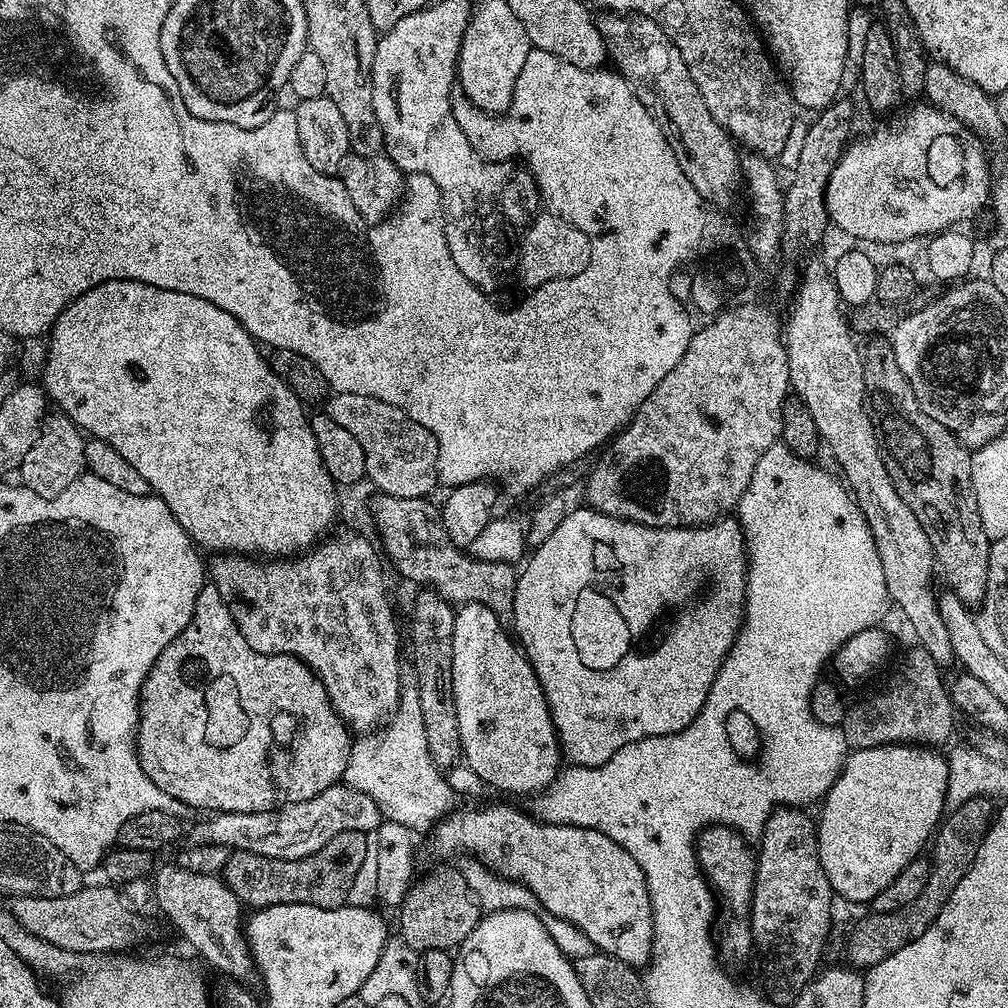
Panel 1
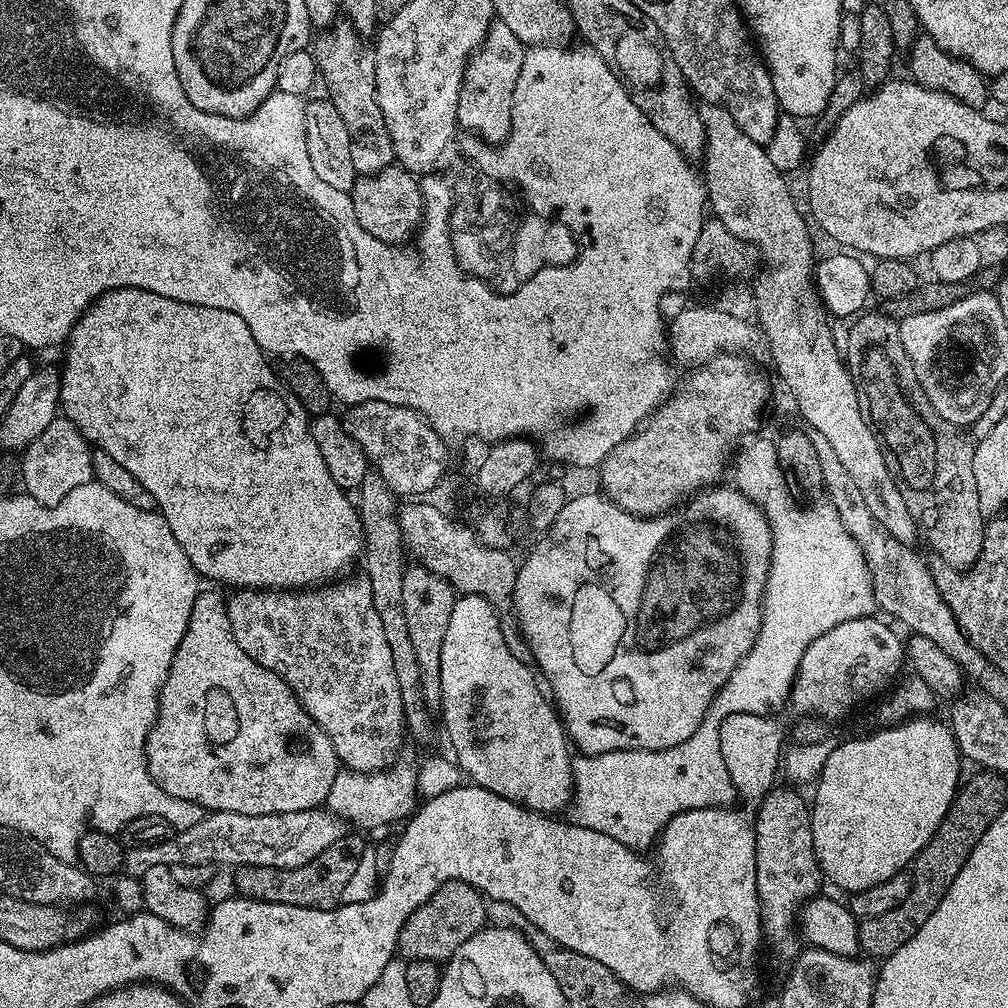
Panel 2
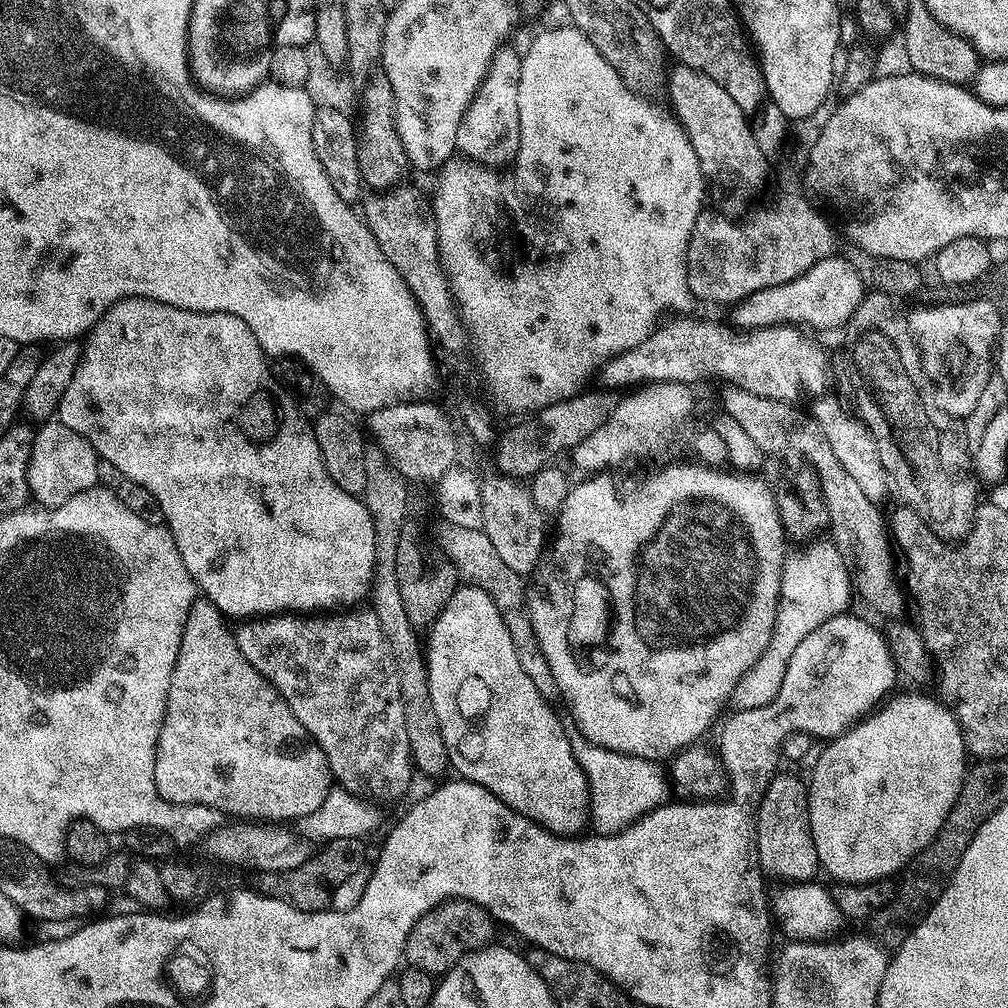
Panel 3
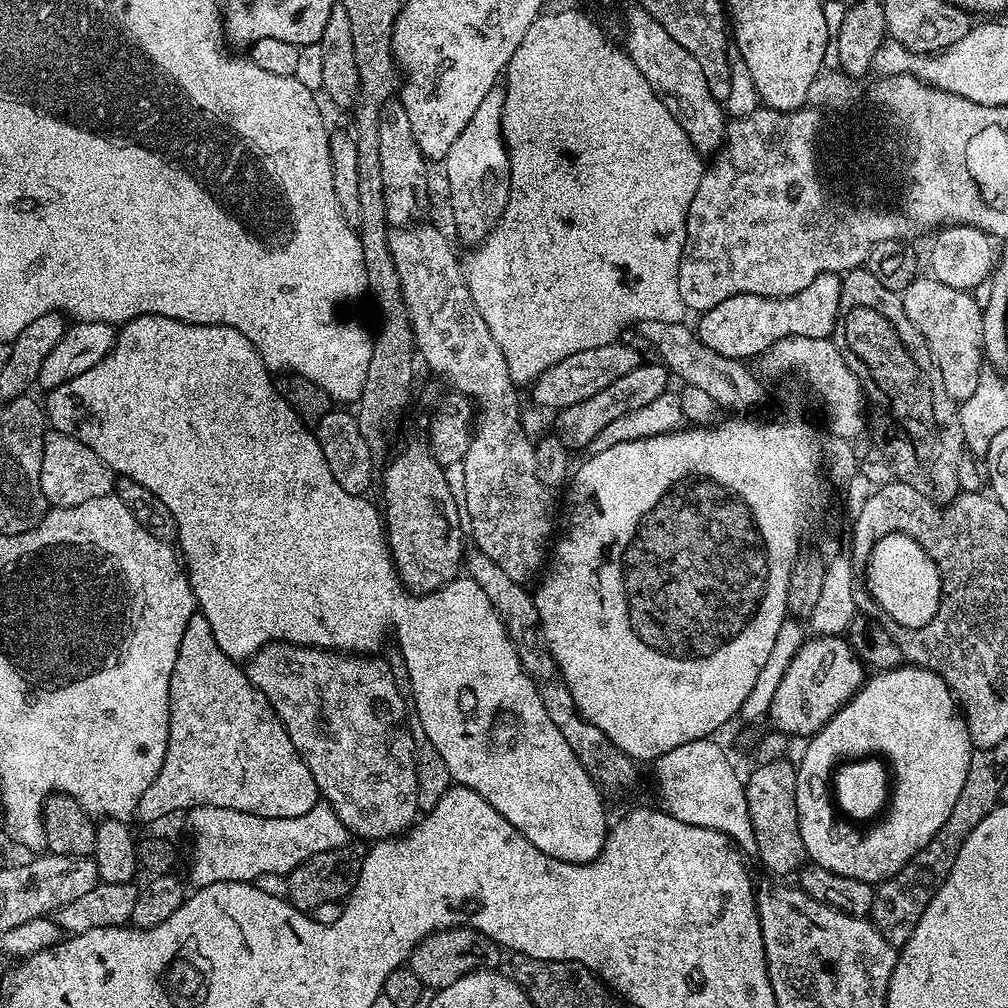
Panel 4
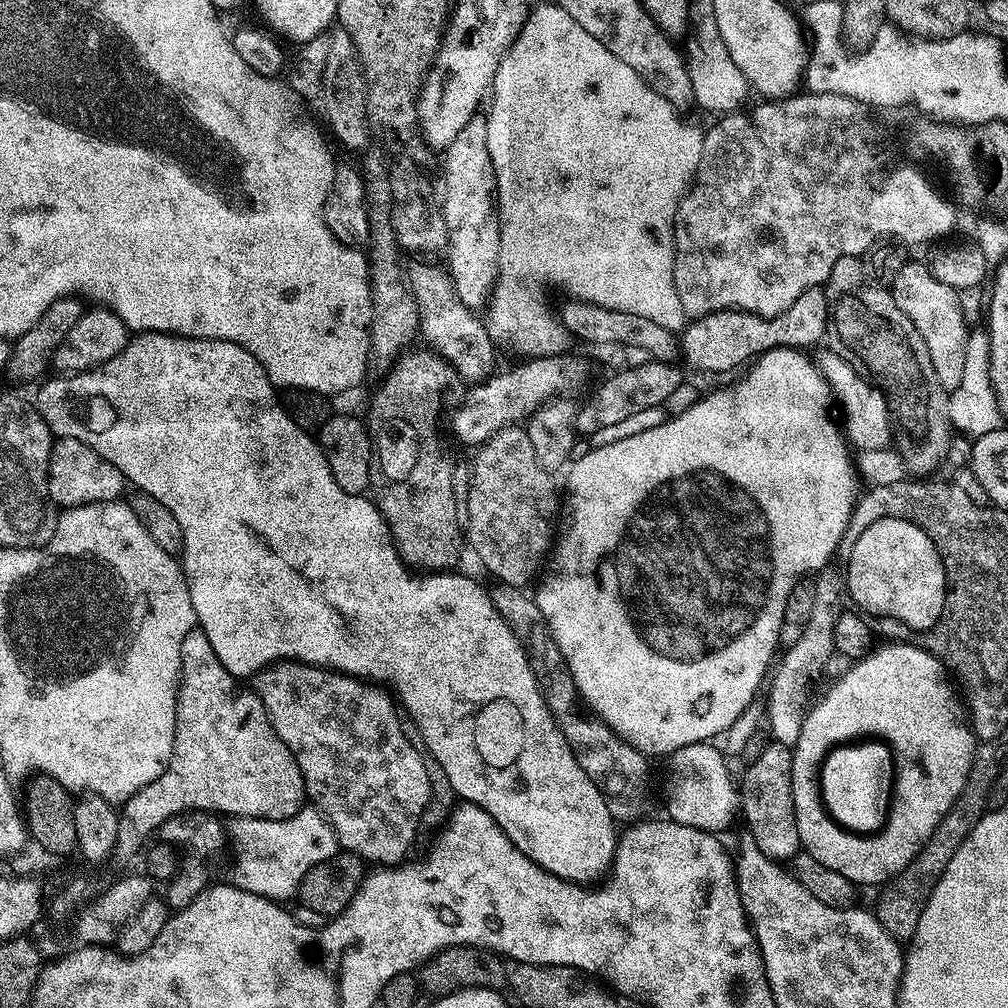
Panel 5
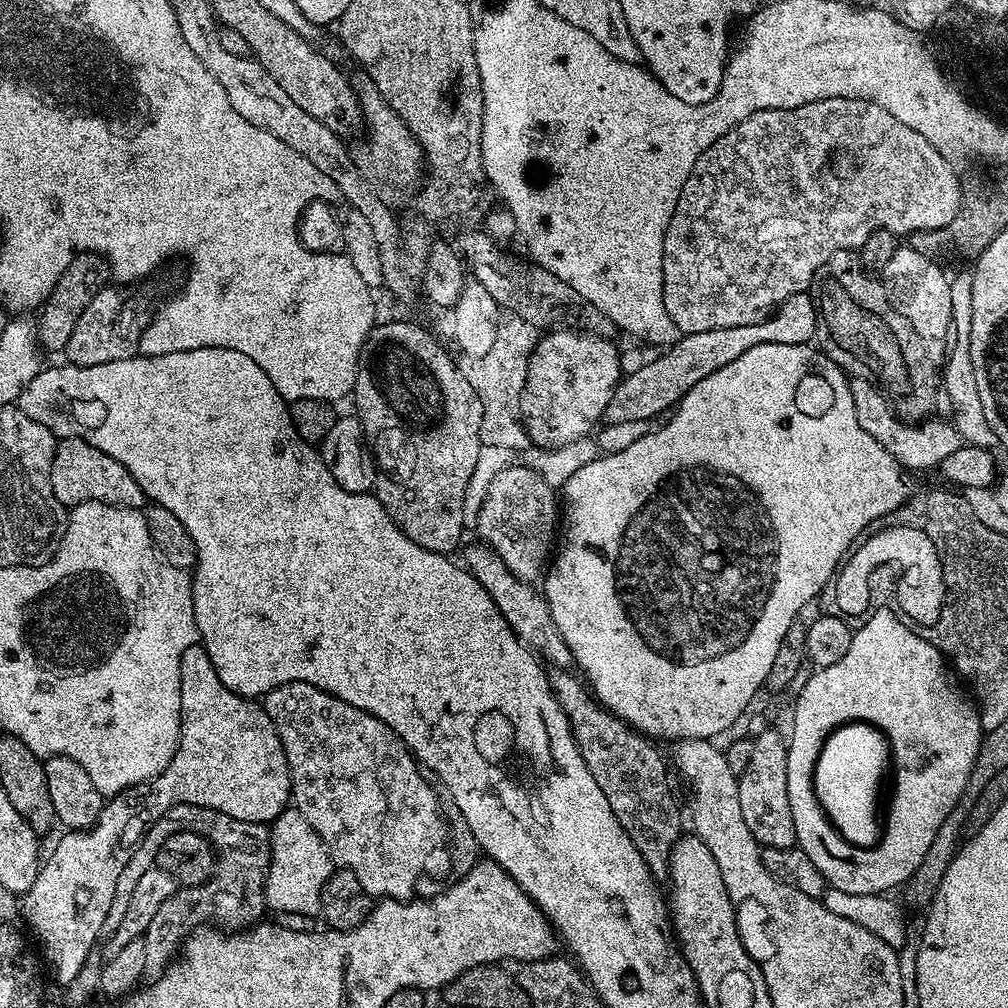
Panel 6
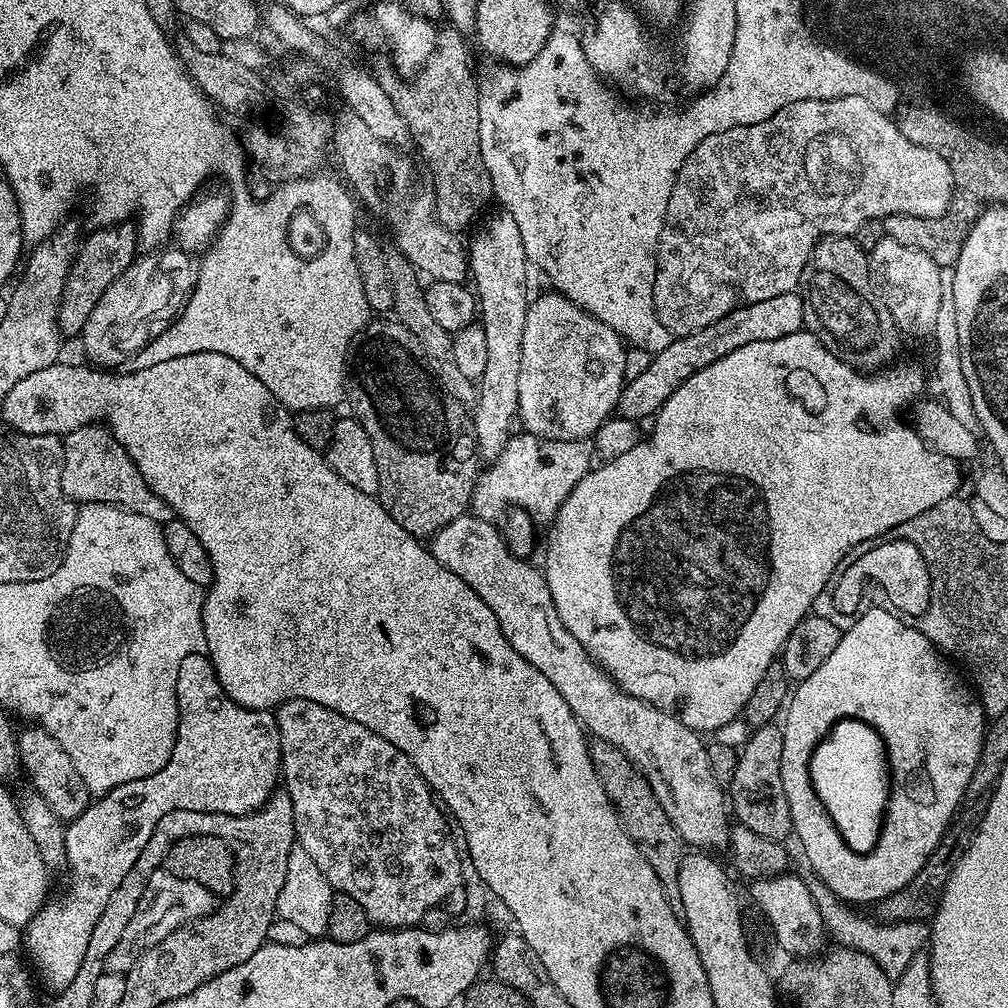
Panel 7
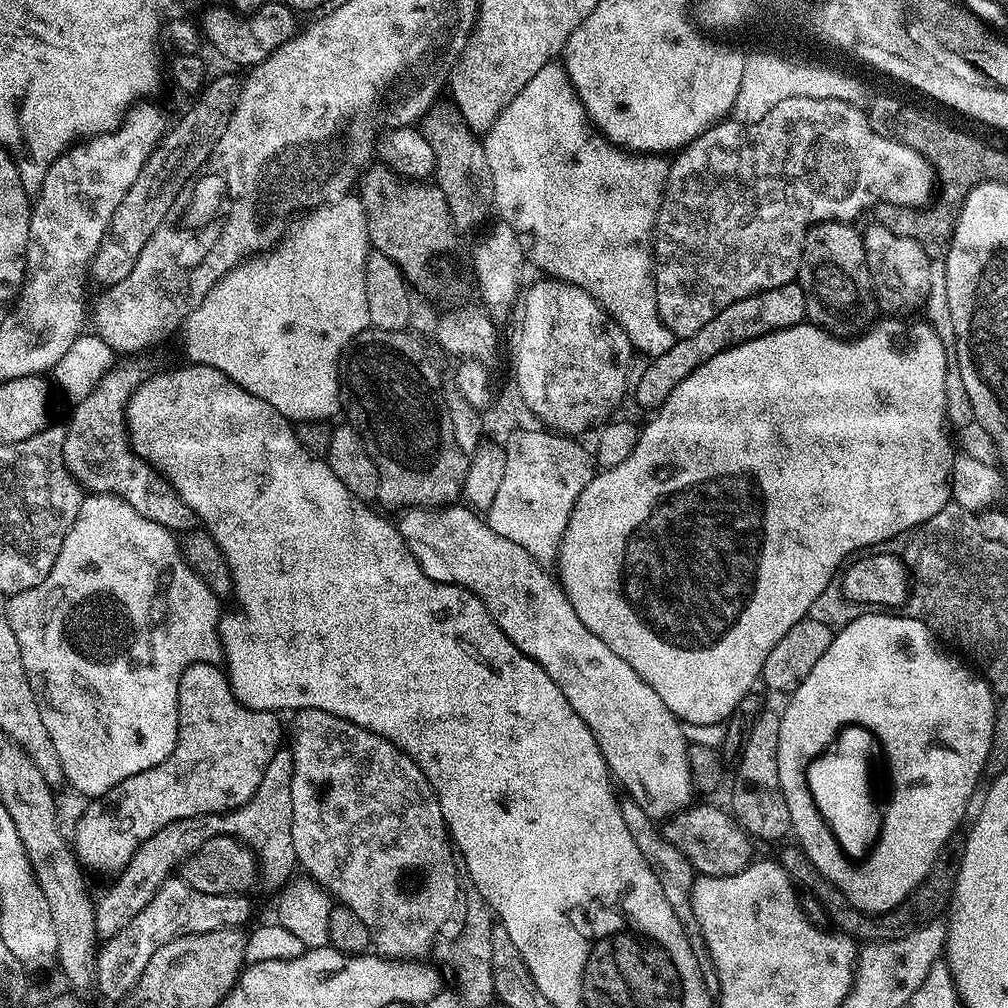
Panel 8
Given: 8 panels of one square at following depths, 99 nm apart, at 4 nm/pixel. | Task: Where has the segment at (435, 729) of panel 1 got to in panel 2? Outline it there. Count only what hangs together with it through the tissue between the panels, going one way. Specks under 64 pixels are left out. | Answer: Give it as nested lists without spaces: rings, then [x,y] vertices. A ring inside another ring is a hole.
[[[412,562],[404,569],[402,578],[402,606],[406,613],[406,626],[410,626],[410,642],[414,645],[414,658],[418,658],[418,670],[422,670],[422,694],[429,708],[440,707],[440,659],[446,638],[446,626],[450,626],[450,614],[458,599],[455,588],[438,574]]]

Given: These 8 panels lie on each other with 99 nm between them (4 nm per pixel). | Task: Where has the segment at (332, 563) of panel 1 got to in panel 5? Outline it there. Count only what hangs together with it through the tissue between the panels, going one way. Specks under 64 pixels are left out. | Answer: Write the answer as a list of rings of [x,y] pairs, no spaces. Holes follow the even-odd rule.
[[[295,661],[277,662],[257,672],[254,691],[266,706],[278,738],[286,742],[298,762],[307,803],[324,815],[334,830],[337,845],[372,866],[399,865],[411,850],[416,832],[421,831],[420,815],[426,810],[432,787],[421,749],[408,741],[400,725],[397,701],[373,683]]]

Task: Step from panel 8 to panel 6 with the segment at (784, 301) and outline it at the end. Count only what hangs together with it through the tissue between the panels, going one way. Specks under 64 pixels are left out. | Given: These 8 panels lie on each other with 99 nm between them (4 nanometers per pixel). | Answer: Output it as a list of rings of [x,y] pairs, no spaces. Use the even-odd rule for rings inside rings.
[[[808,292],[794,294],[781,304],[768,319],[751,324],[750,326],[726,326],[722,330],[706,330],[702,334],[684,334],[672,349],[664,350],[660,358],[647,364],[642,370],[625,375],[616,385],[614,394],[610,394],[610,402],[606,402],[602,420],[604,424],[617,424],[618,422],[635,422],[641,420],[655,421],[655,416],[663,417],[669,410],[675,409],[683,398],[693,388],[702,382],[702,378],[710,378],[714,370],[722,370],[729,362],[734,362],[746,350],[754,350],[754,346],[763,344],[807,344],[816,335],[816,300]]]

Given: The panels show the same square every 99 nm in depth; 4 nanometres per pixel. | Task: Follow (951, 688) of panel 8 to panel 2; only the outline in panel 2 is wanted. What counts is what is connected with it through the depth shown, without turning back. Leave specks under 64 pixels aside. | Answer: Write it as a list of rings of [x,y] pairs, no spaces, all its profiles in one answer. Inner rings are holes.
[[[909,718],[901,723],[891,726],[881,727],[881,732],[876,732],[873,736],[860,736],[857,740],[848,740],[845,744],[836,744],[832,753],[826,758],[824,768],[815,781],[816,797],[811,797],[810,811],[812,814],[812,837],[814,838],[814,850],[816,851],[816,861],[820,863],[820,871],[832,884],[837,884],[845,894],[853,894],[858,891],[867,890],[879,883],[886,882],[887,879],[894,878],[899,872],[905,871],[916,859],[916,855],[921,852],[940,828],[942,818],[950,810],[954,799],[954,793],[961,787],[962,775],[960,776],[960,764],[962,757],[959,748],[956,747],[956,738],[952,734],[951,727],[947,723],[939,724],[932,718]]]

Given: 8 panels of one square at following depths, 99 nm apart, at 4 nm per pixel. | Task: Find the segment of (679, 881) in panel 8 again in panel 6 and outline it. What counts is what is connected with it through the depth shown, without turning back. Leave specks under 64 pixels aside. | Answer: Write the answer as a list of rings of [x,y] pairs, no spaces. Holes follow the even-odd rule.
[[[553,667],[548,672],[548,681],[558,706],[562,706],[566,714],[574,742],[590,774],[594,774],[594,782],[602,786],[602,794],[606,794],[606,802],[610,802],[610,810],[614,810],[614,818],[618,818],[622,830],[626,830],[630,842],[634,842],[634,846],[642,854],[653,877],[660,882],[667,881],[668,859],[673,846],[680,840],[682,829],[680,829],[680,808],[676,805],[671,790],[668,789],[668,772],[664,769],[664,760],[660,757],[659,750],[655,748],[657,745],[649,737],[637,732],[617,716],[613,716],[592,696],[585,683],[578,676],[576,678],[570,673],[571,671]]]

